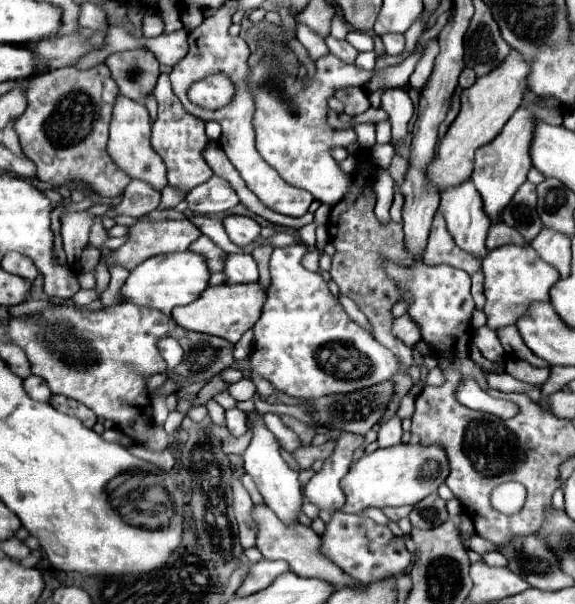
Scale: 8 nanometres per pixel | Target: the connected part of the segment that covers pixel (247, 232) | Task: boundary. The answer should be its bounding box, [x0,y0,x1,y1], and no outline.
[224,215,260,247]

